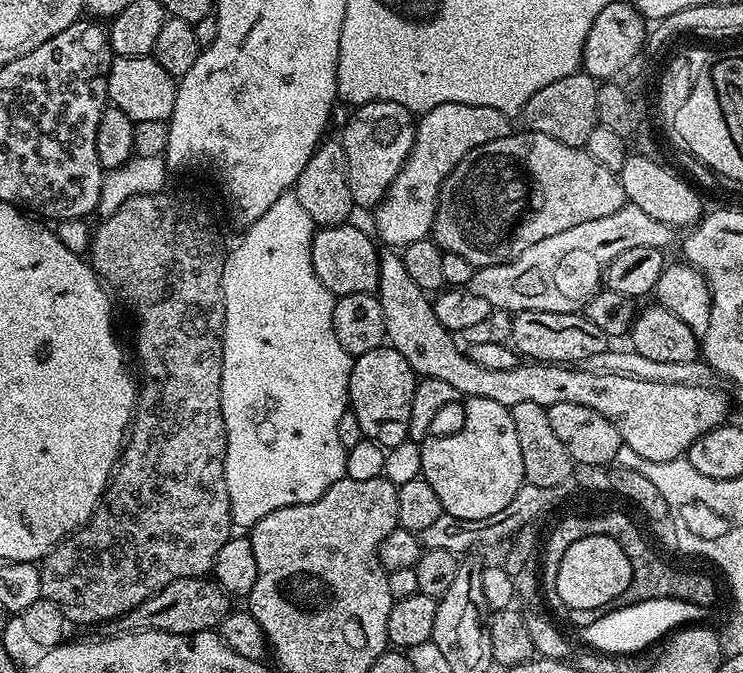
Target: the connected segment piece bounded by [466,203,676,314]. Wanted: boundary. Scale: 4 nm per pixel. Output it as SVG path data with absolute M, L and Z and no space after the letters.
M625 203L614 214L579 223L553 237L542 238L537 245L530 246L508 263L476 269L466 286L472 294L490 302L493 309L509 314L526 310L580 312L589 304L590 298L601 291L604 270L614 258L637 246L667 249L674 236L675 229L668 224L651 218L650 214L643 213L633 204Z

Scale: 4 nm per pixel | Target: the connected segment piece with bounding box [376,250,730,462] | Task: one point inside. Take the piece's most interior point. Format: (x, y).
(658, 420)

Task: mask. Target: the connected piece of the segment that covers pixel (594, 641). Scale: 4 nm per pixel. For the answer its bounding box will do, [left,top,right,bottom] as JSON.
[580,599,710,654]

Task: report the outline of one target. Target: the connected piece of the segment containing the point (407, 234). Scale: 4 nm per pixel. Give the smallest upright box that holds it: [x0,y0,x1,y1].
[374,104,510,250]

